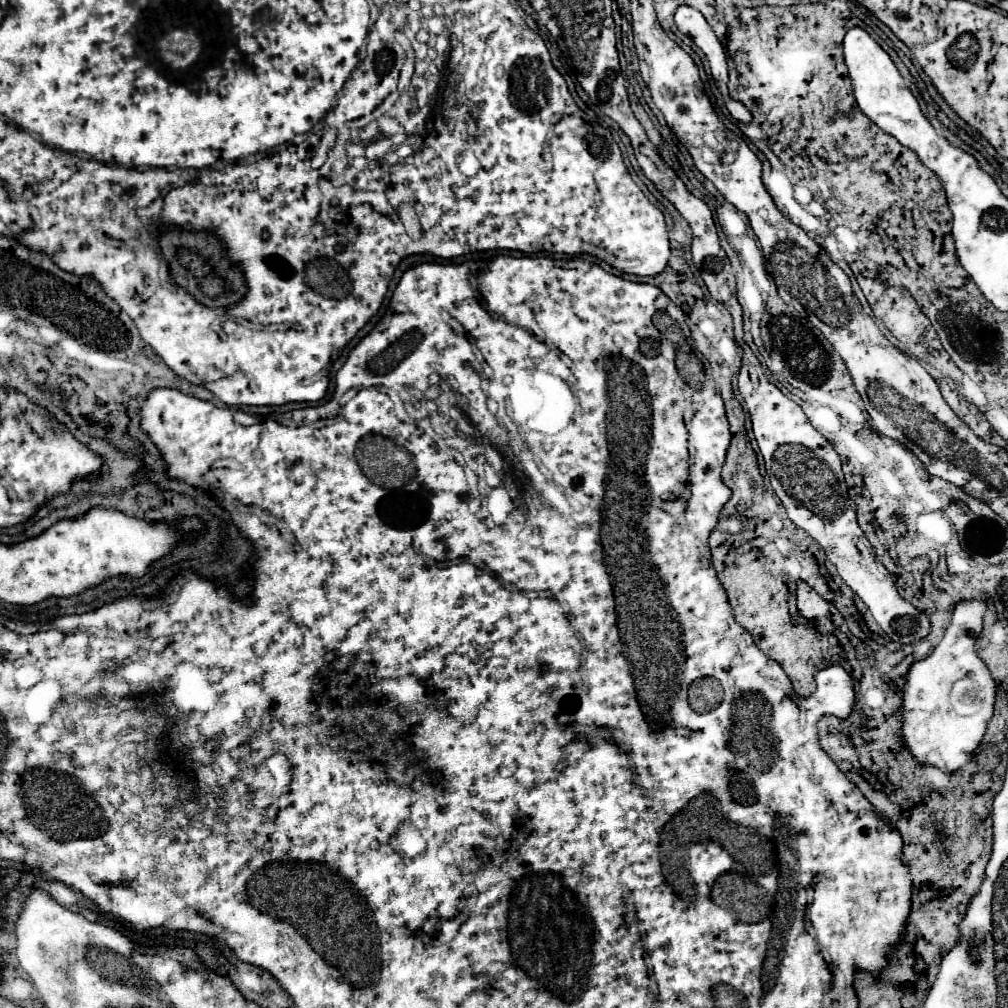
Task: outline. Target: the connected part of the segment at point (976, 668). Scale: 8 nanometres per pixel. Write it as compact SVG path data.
M983 599L957 601L945 637L927 659L911 665L903 689L903 741L907 749L921 763L937 765L947 775L971 759L993 715L995 681L975 653L975 633L983 629L985 611Z

